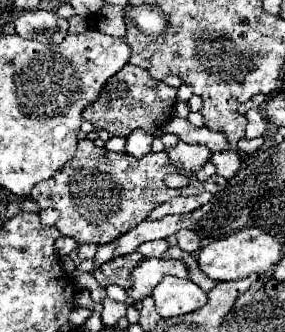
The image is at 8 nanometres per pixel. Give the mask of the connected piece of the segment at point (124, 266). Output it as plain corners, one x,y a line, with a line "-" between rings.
133,252
133,254
129,254
129,256
113,258
113,260
105,262
105,264
101,264
101,266
93,272
93,276
95,276
99,282
103,282
105,286
107,286
107,284
119,284
119,286
125,288
125,282
129,282
129,270
133,270
133,266
137,266
139,260
143,260
143,258
141,258
141,254
137,254
137,252

